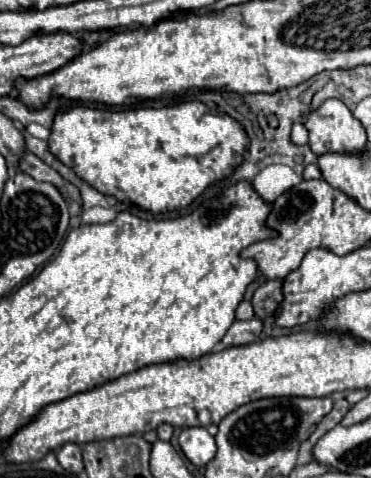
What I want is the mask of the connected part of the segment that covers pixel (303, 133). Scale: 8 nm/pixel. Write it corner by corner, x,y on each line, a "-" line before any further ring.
301,122
293,124
293,130
291,130
291,142
297,144
297,146
307,144
307,130
305,130
305,126
303,126

